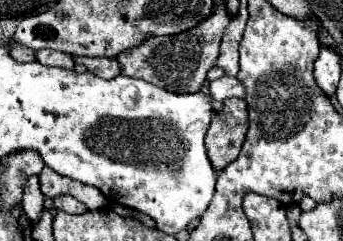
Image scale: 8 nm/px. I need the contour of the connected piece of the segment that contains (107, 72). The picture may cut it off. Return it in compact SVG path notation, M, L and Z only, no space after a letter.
M75 58L75 64L83 64L87 66L89 72L97 74L99 78L115 78L121 74L119 62L115 58Z

